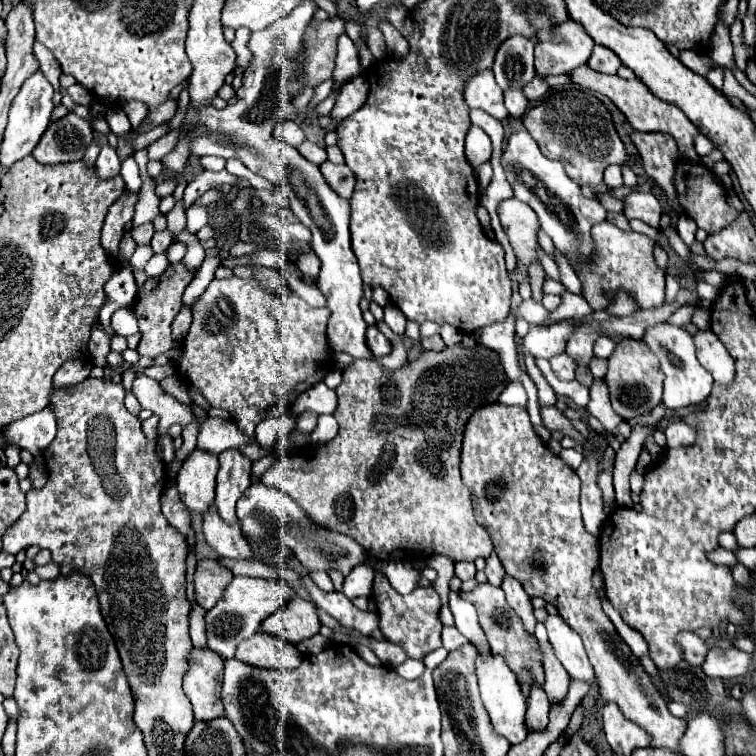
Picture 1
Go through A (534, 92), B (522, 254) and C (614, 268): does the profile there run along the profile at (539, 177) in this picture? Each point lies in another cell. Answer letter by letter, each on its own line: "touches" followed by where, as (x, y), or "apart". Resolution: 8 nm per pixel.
A: apart
B: touches (529, 207)
C: touches (591, 237)

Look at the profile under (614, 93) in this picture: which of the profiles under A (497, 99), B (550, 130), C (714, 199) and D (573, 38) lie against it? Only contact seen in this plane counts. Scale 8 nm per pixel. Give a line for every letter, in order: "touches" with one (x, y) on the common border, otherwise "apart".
A: apart
B: touches (582, 87)
C: touches (688, 161)
D: touches (576, 67)

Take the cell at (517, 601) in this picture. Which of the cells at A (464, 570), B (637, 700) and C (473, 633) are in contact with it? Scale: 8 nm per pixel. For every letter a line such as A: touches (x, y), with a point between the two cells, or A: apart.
A: apart
B: touches (520, 585)
C: apart

